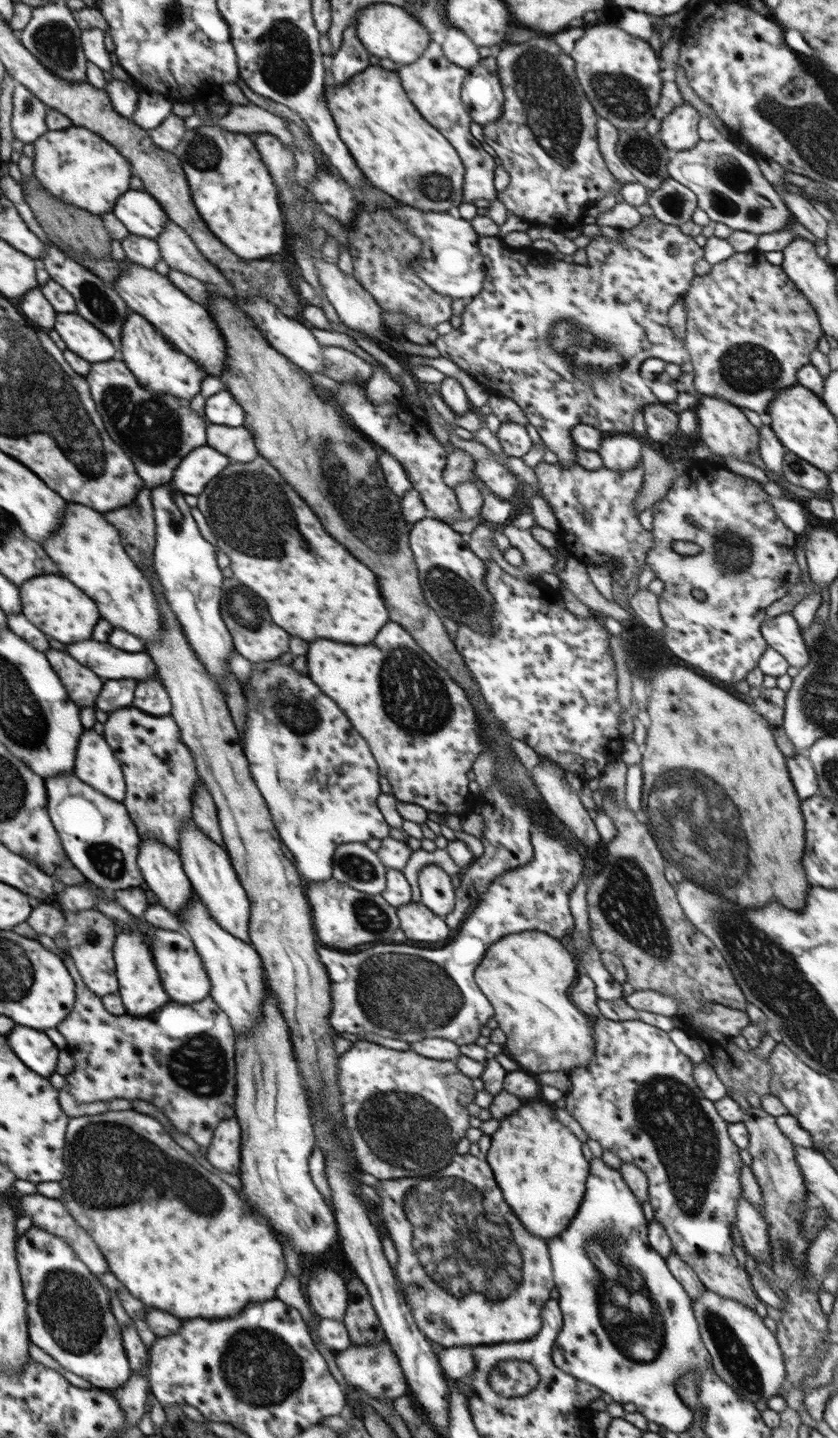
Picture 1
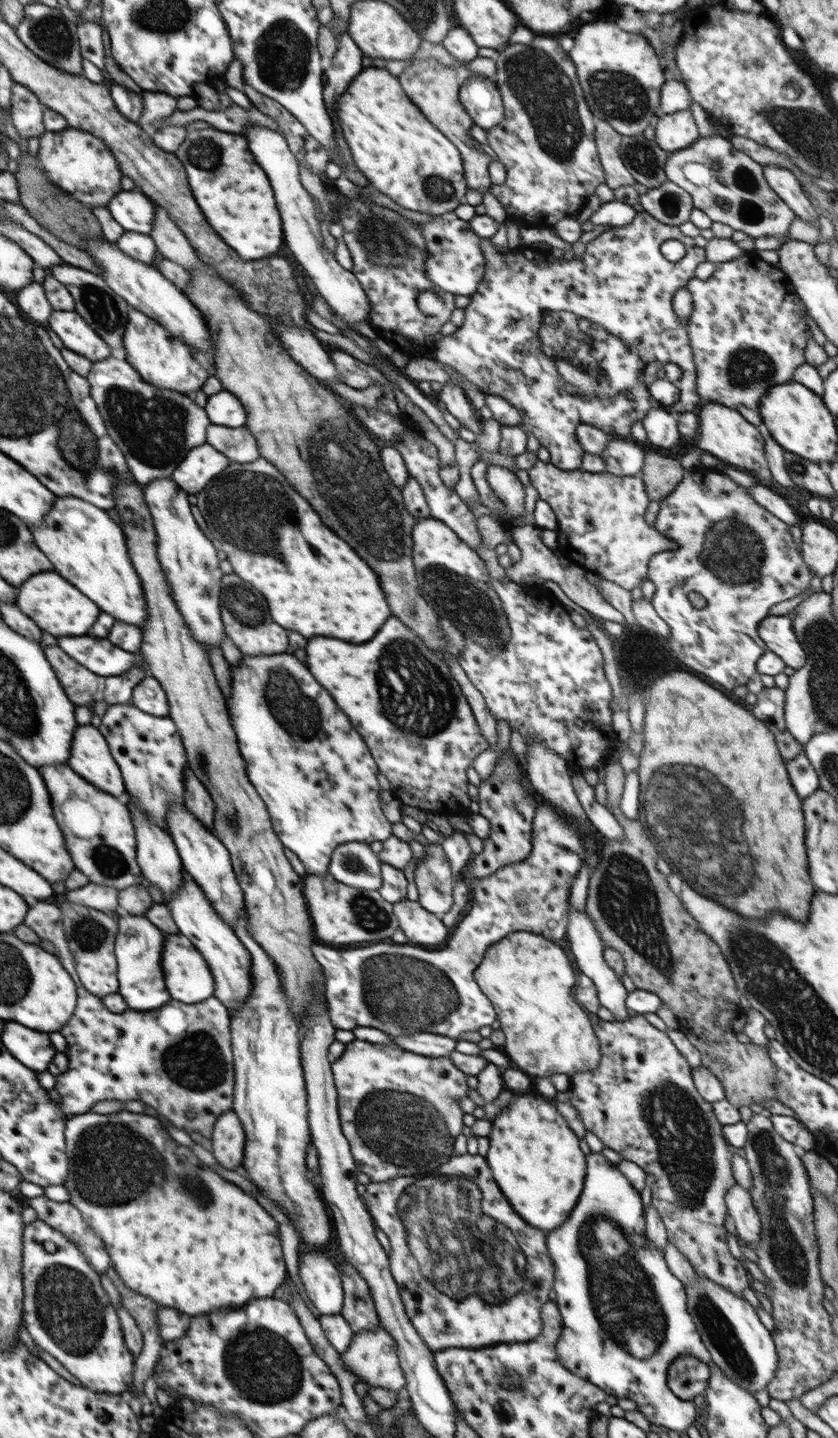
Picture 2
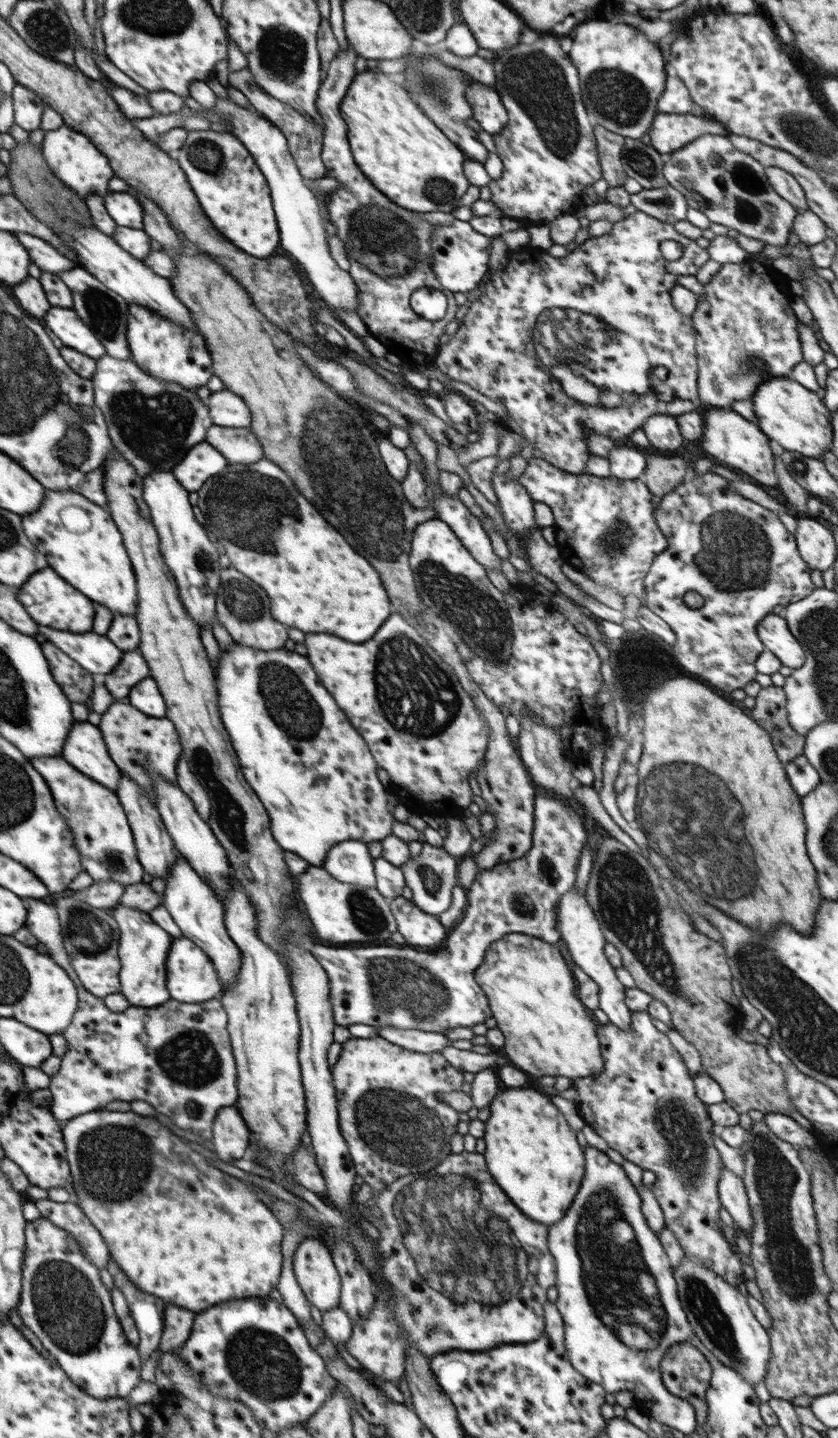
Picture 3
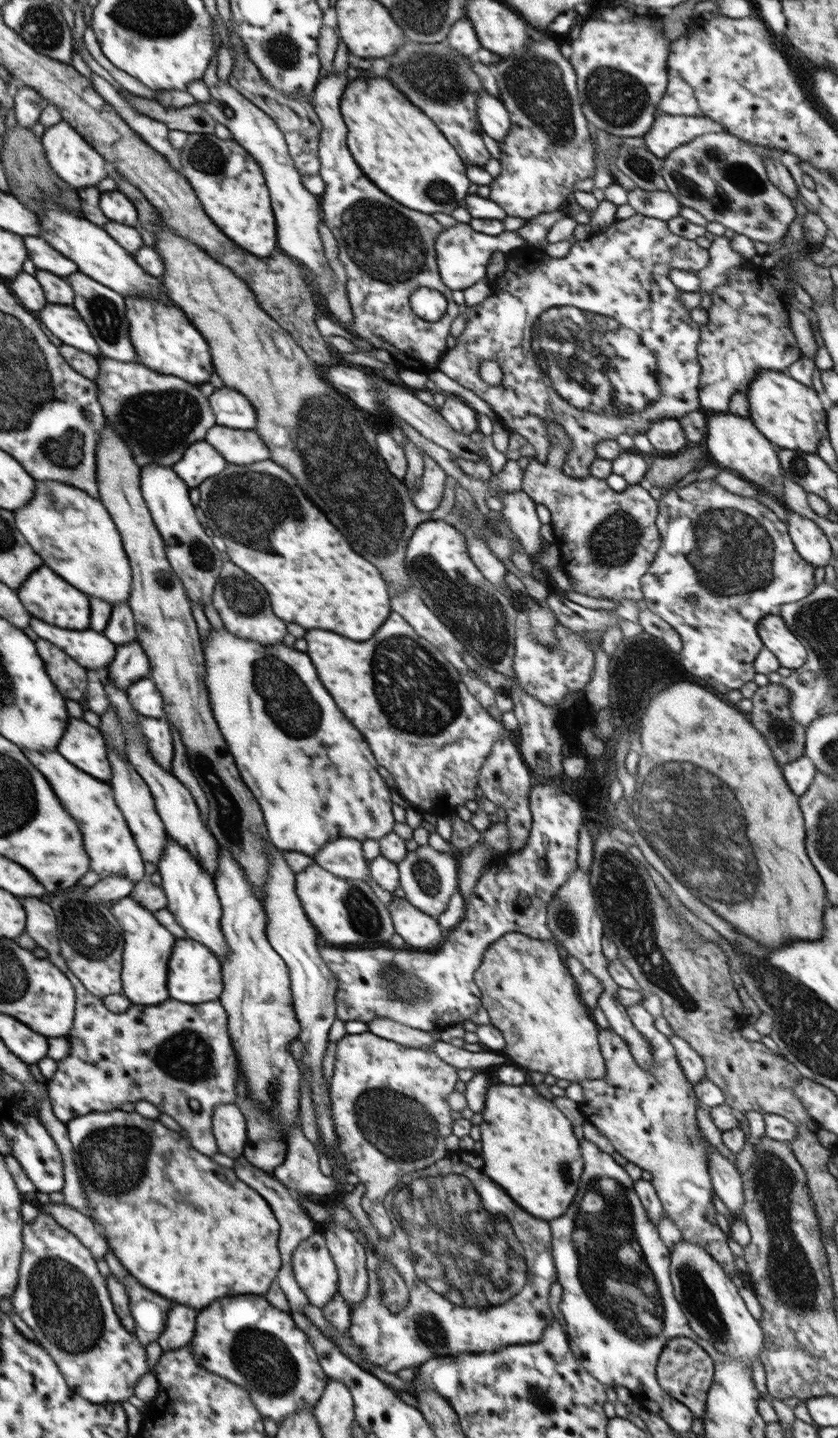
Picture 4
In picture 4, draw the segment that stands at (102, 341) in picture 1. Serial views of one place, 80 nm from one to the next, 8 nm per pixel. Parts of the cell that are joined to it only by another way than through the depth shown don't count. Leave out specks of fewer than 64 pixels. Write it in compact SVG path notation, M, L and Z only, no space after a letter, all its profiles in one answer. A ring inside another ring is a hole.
M47 303L35 314L63 344L95 356L101 354L88 325L72 305Z

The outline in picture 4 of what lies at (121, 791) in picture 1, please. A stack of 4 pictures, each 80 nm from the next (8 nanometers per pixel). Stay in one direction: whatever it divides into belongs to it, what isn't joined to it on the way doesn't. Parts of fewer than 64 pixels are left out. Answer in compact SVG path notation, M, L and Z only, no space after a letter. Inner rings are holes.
M68 718L68 728L58 744L58 752L90 776L109 783L112 765L107 757L107 744L98 728L83 719Z

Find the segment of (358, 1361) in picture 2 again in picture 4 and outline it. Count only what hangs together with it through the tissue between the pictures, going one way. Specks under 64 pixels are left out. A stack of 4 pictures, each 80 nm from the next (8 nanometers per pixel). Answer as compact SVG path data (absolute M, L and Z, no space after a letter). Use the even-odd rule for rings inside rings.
M457 1149L448 1152L442 1160L413 1172L410 1178L403 1178L386 1194L384 1206L393 1219L393 1235L387 1242L370 1223L361 1207L365 1186L355 1185L353 1191L342 1197L341 1207L360 1221L364 1231L359 1231L366 1253L366 1273L368 1273L368 1294L365 1300L353 1306L349 1335L357 1344L365 1362L373 1364L390 1374L402 1368L420 1367L428 1359L456 1356L472 1352L496 1352L508 1344L536 1342L544 1334L545 1328L554 1320L548 1305L550 1285L557 1281L556 1267L551 1253L551 1228L549 1223L528 1216L528 1222L518 1222L522 1216L518 1204L486 1176L482 1168L484 1160L473 1151ZM387 1258L398 1271L408 1287L408 1304L398 1313L391 1313L384 1304L382 1285L378 1271Z

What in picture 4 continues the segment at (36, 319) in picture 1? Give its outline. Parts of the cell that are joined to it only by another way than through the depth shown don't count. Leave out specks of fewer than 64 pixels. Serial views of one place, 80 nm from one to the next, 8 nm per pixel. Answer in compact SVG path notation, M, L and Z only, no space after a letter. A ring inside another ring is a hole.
M22 271L18 276L8 280L10 290L19 303L34 313L47 305L47 300L38 279Z

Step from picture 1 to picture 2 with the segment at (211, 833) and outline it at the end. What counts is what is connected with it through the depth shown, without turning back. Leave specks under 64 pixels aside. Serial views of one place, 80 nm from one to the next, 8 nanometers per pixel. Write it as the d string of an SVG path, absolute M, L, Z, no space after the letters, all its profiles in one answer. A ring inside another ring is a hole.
M187 767L185 770L185 805L186 808L212 833L215 806L206 787Z

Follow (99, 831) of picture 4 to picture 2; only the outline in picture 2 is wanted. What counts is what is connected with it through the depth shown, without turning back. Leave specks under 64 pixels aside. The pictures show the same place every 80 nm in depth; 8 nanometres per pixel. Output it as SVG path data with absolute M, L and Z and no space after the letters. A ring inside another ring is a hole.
M49 764L46 768L40 768L40 774L50 793L54 818L64 835L64 842L75 868L88 876L90 883L100 886L124 890L134 884L140 884L143 874L137 863L136 833L126 802L96 788L67 764Z

